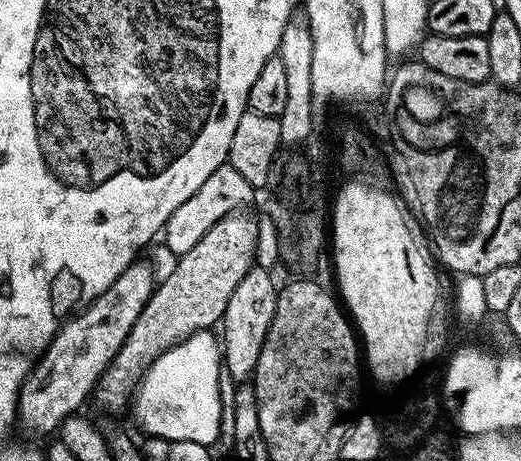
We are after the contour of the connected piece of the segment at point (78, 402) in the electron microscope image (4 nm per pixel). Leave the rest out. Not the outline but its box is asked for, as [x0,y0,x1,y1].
[16,260,156,434]

